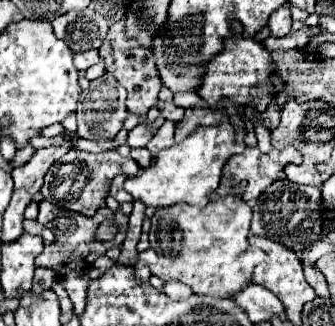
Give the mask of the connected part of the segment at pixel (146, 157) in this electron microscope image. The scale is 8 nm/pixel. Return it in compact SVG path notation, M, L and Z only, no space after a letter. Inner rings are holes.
M141 147L141 149L131 149L131 159L135 159L139 163L139 167L149 167L149 161L151 161L151 153L149 149Z

